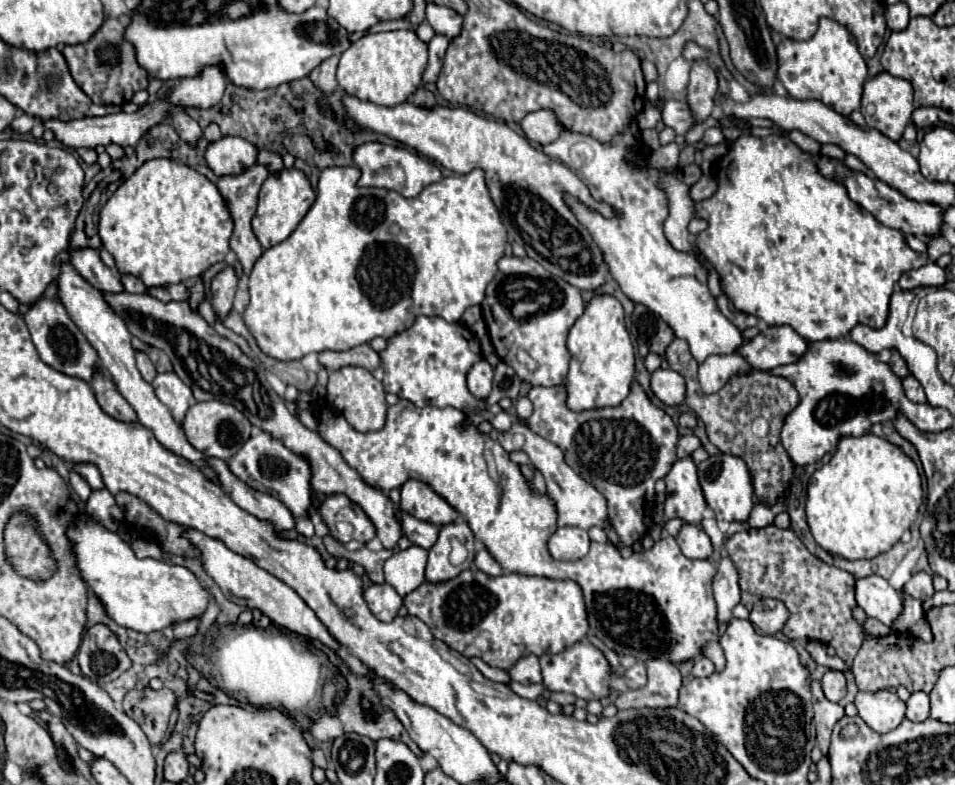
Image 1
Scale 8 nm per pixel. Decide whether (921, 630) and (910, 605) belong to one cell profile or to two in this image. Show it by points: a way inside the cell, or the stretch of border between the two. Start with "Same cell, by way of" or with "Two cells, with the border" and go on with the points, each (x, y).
Two cells, with the border (907, 633), (908, 629), (911, 626), (913, 626), (921, 618), (924, 617)

